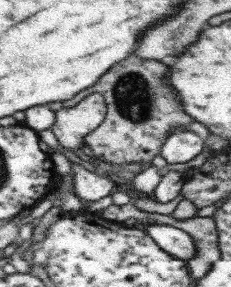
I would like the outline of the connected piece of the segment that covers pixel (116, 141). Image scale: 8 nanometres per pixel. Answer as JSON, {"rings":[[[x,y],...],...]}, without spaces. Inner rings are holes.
{"rings":[[[130,56],[126,60],[114,63],[91,87],[78,92],[70,100],[49,102],[50,110],[56,112],[62,108],[78,104],[92,93],[101,93],[107,104],[107,113],[102,124],[84,138],[86,150],[107,161],[109,164],[137,162],[142,166],[150,164],[154,156],[161,153],[161,146],[174,128],[182,128],[194,122],[182,108],[174,88],[166,80],[168,66],[154,60],[140,60]]]}

